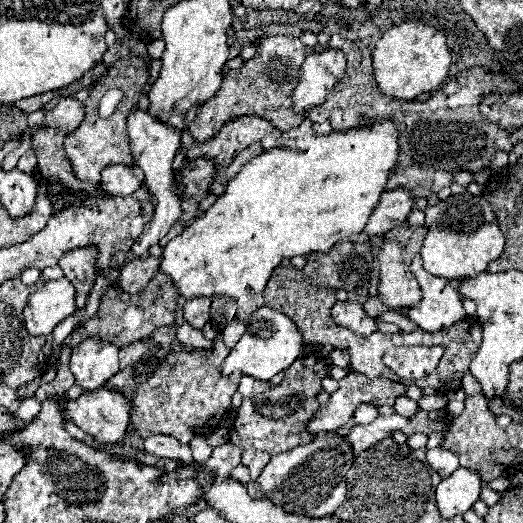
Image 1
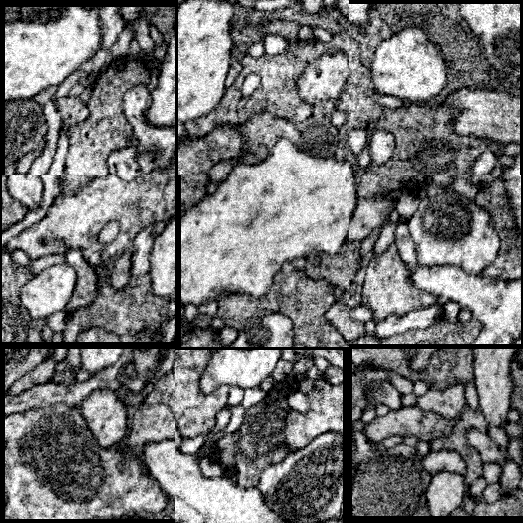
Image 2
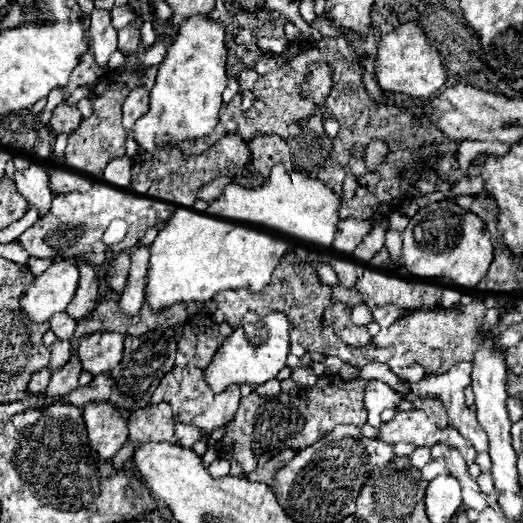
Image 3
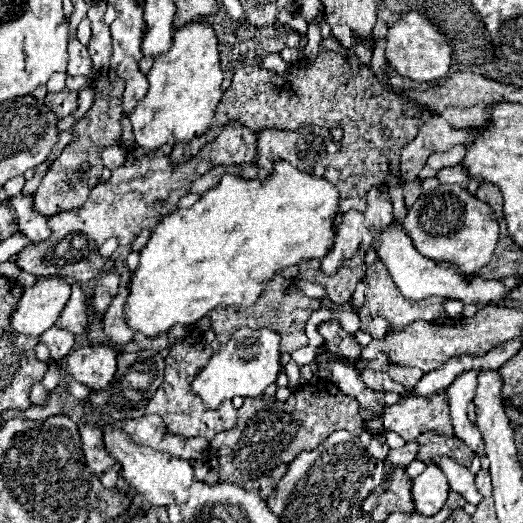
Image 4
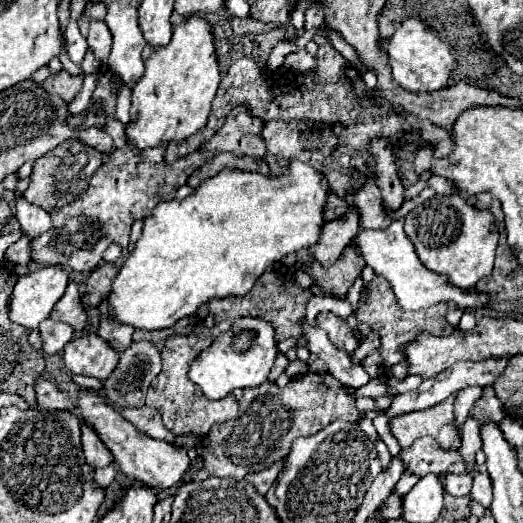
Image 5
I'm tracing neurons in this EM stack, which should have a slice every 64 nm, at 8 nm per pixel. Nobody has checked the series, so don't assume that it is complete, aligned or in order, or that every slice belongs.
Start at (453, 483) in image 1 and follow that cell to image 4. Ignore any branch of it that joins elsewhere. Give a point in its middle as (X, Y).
(430, 492)

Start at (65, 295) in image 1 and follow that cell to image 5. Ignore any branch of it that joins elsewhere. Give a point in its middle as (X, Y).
(36, 293)

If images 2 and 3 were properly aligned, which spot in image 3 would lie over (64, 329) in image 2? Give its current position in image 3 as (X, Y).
(68, 332)

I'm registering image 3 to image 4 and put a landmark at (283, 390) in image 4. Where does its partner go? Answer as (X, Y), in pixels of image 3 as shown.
(289, 379)

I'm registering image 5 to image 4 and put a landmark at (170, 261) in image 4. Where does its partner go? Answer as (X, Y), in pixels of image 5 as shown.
(170, 251)

